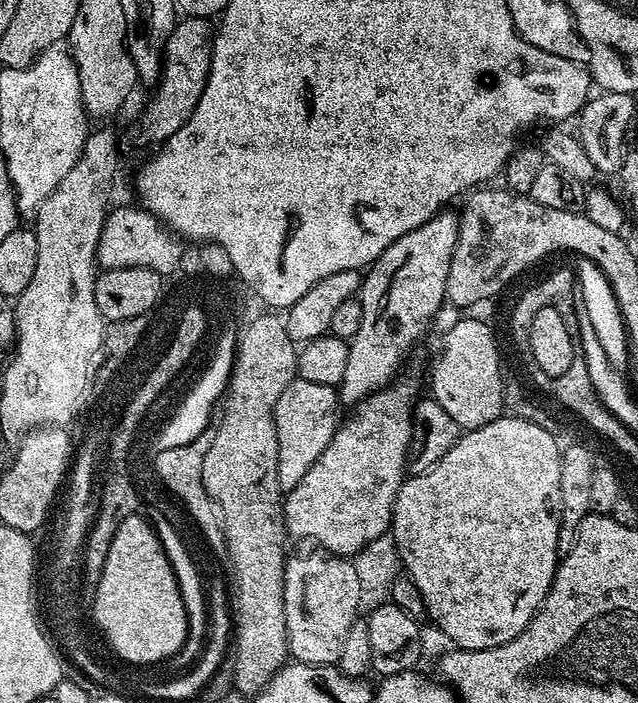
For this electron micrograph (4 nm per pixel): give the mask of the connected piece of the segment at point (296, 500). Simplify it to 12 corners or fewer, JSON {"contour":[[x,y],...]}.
{"contour":[[421,395],[339,421],[284,496],[287,535],[352,558],[392,526]]}

